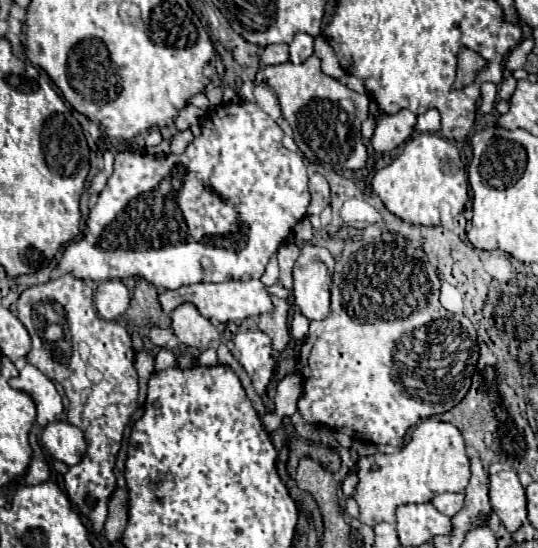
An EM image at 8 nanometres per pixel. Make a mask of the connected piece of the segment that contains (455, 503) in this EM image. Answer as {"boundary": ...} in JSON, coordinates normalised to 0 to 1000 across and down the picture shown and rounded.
{"boundary":[[[857,898],[857,901],[816,901],[816,905],[805,909],[801,916],[805,916],[805,923],[809,923],[816,934],[823,934],[823,938],[831,938],[831,942],[842,942],[842,938],[849,938],[849,934],[857,931],[857,923],[864,920],[864,901],[861,901],[861,898]]]}

